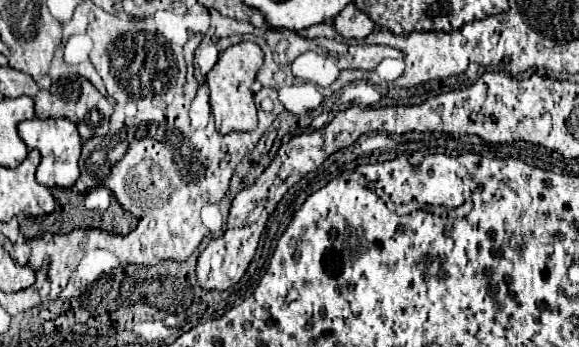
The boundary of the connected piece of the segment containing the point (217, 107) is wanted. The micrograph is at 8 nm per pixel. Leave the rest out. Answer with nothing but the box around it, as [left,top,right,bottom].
[205,41,263,135]

